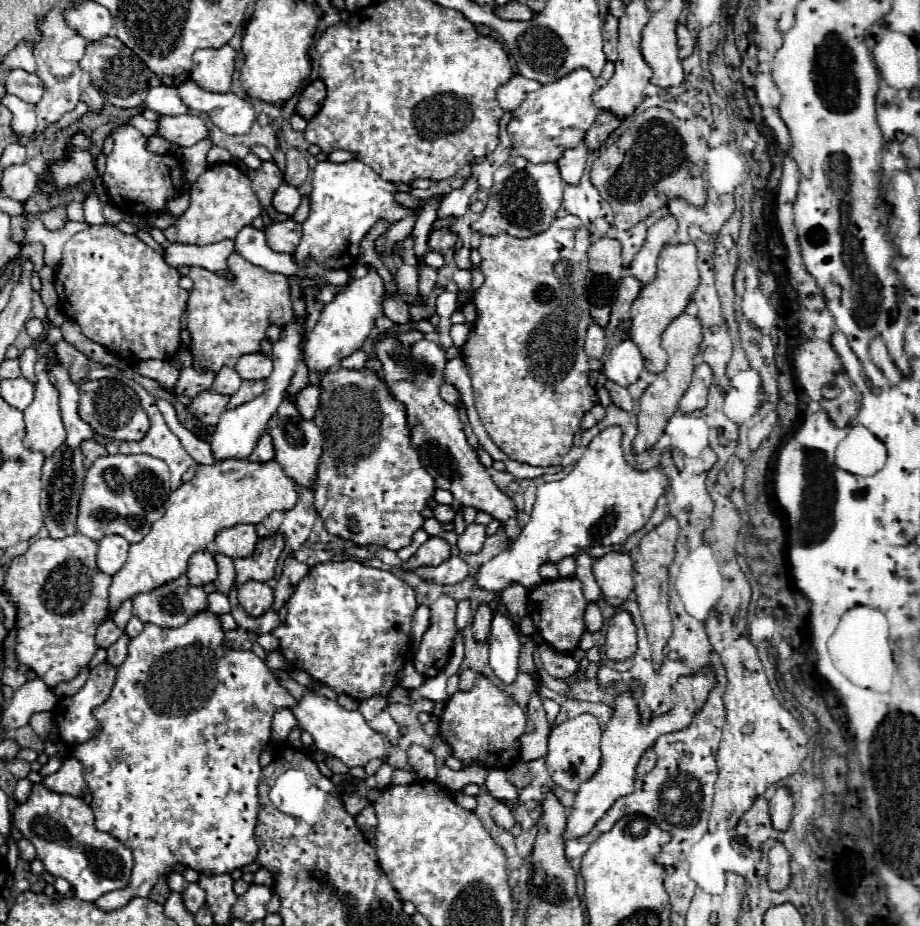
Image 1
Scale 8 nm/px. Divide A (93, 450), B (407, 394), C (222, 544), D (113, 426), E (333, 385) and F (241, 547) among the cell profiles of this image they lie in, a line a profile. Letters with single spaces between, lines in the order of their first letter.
A
B
C F
D
E

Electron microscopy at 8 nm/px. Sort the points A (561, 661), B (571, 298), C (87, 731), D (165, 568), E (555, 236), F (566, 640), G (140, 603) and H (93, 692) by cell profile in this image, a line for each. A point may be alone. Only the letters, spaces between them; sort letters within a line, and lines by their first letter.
A
B E
C H
D
F
G

